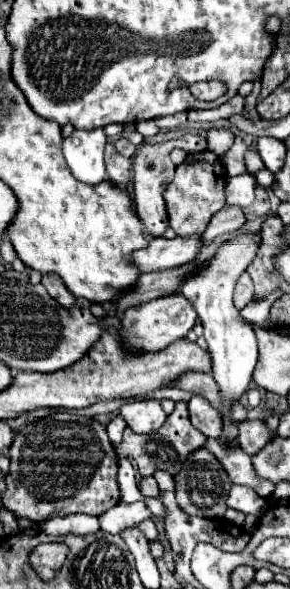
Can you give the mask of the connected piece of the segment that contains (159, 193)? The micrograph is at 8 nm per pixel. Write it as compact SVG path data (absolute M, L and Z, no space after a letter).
M187 133L185 137L173 139L173 141L155 141L155 143L143 143L143 147L133 155L133 185L135 185L135 203L137 203L137 215L141 219L141 223L145 225L147 233L153 237L161 237L165 233L165 229L169 227L169 219L167 219L167 209L165 209L165 201L163 201L163 189L167 189L169 181L173 181L173 173L175 173L175 165L169 159L171 149L183 149L187 153L198 153L207 149L207 141L201 135L193 135Z

